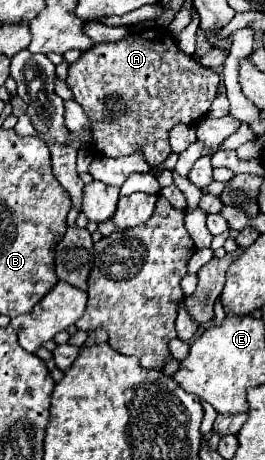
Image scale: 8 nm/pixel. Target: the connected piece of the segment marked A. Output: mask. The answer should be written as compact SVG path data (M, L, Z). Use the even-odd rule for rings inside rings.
M154 26L140 32L132 32L120 42L98 44L82 52L82 56L74 64L70 64L66 84L92 122L94 144L98 152L110 158L120 158L142 148L148 156L148 162L152 166L158 166L170 156L170 130L176 124L196 124L208 114L210 104L218 94L220 76L214 70L200 66L192 56L184 54L166 28Z

